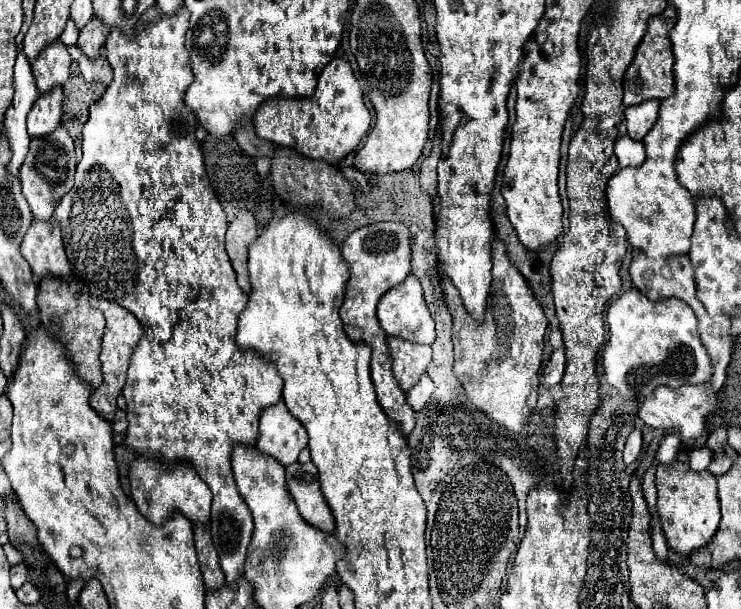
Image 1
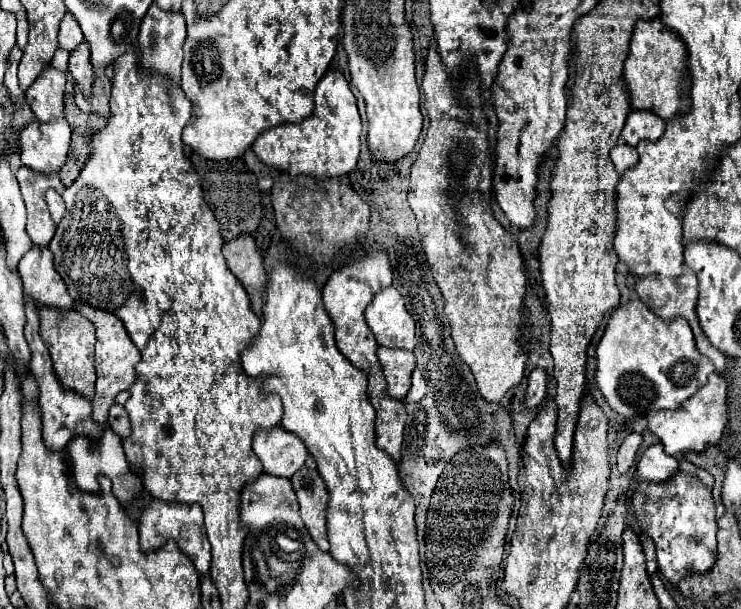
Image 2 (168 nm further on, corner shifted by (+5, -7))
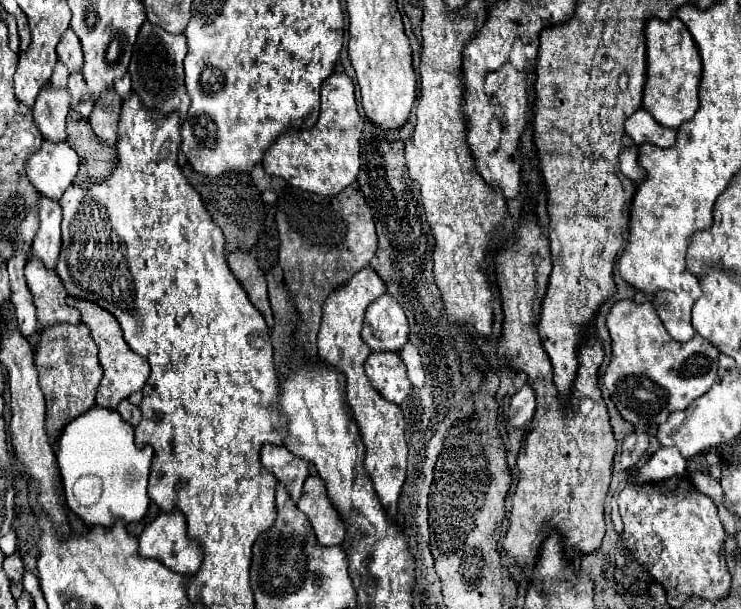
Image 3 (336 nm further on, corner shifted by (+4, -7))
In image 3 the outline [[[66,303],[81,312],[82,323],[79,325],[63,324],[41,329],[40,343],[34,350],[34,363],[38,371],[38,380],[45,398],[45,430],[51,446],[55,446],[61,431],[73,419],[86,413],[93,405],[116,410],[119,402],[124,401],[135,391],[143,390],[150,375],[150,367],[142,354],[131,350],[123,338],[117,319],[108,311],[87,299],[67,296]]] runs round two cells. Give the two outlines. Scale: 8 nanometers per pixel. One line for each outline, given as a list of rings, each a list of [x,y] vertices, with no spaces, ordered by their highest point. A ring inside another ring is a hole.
[[[67,296],[66,303],[81,312],[82,322],[89,329],[90,336],[99,349],[98,357],[104,375],[97,390],[96,405],[116,410],[119,402],[127,399],[131,393],[143,390],[143,386],[147,383],[150,375],[148,362],[142,354],[137,354],[130,349],[125,338],[123,338],[117,319],[111,316],[108,311],[92,303],[92,301],[72,296]]]
[[[63,324],[41,329],[40,343],[34,350],[34,363],[45,398],[45,430],[51,446],[55,446],[61,431],[73,419],[96,405],[96,394],[104,372],[98,357],[98,347],[86,325]]]

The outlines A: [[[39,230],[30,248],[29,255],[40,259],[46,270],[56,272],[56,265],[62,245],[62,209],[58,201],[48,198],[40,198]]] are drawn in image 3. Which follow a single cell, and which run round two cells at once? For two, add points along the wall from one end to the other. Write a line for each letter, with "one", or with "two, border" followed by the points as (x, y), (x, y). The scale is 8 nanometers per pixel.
A: one

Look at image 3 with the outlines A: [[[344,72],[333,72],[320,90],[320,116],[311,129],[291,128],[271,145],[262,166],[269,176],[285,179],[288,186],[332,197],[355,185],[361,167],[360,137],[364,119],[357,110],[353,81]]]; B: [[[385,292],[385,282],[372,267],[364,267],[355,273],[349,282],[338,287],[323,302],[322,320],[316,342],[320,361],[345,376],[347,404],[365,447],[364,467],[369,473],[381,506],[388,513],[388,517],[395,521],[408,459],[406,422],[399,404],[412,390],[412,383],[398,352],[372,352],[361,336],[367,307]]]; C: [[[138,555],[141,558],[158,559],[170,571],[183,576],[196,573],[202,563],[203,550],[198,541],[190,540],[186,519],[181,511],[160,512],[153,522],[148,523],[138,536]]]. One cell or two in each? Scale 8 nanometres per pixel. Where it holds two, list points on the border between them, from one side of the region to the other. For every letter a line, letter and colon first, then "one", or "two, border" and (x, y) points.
A: one
B: two, border (371, 351), (363, 364), (364, 374), (368, 382), (384, 398), (398, 406)
C: one

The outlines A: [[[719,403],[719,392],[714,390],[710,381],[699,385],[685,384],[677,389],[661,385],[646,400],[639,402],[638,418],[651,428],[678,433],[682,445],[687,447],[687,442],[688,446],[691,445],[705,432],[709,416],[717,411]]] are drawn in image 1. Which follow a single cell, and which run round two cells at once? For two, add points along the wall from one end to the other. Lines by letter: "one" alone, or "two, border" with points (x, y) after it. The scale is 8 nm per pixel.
A: one

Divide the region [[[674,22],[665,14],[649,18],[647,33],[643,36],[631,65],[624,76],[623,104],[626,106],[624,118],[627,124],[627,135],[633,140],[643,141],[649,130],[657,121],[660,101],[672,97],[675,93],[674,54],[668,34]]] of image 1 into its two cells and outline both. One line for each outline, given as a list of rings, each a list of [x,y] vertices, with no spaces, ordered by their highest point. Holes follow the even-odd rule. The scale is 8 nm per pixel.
[[[663,13],[649,18],[647,33],[643,36],[635,57],[625,72],[623,104],[626,107],[636,106],[645,100],[657,99],[662,101],[672,97],[675,93],[674,54],[672,43],[668,37],[673,26],[673,20],[669,20]]]
[[[657,99],[645,100],[636,106],[628,106],[624,111],[627,124],[627,135],[633,140],[643,141],[649,130],[657,121],[660,101]]]

